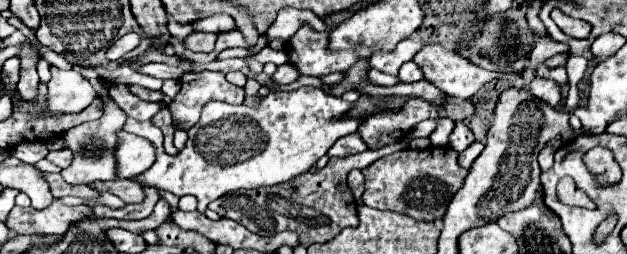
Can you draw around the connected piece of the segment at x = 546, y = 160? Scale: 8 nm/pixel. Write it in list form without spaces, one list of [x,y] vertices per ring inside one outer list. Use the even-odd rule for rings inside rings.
[[[547,144],[541,154],[539,154],[539,164],[541,164],[541,170],[549,170],[553,166],[553,154],[555,154],[555,148],[551,144]]]

